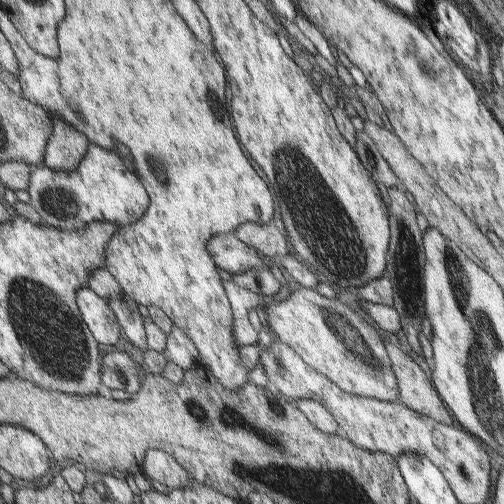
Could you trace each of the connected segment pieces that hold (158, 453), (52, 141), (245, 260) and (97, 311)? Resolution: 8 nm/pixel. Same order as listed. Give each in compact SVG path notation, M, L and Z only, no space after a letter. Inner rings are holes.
M148 450L143 474L169 489L186 488L192 482L190 473L163 450Z
M53 118L53 131L46 142L42 164L52 170L76 171L84 158L90 141L76 127L59 118Z
M233 233L215 236L207 243L208 252L212 260L216 261L216 268L220 268L232 276L244 274L246 271L264 270L267 268L260 252L248 244L244 244Z
M84 287L79 290L79 307L83 312L84 320L95 333L95 339L100 344L116 344L120 338L120 325L115 312L110 310L108 302L104 302L91 288Z

